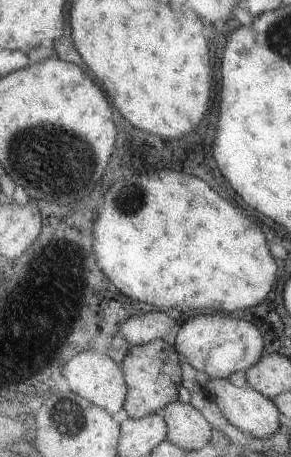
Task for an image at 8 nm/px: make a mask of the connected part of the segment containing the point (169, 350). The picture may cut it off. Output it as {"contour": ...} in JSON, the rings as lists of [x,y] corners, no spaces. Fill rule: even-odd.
{"contour":[[[154,339],[144,345],[136,345],[123,362],[129,394],[125,406],[131,418],[144,418],[150,414],[163,412],[172,403],[181,400],[184,358],[176,345],[169,344],[165,339]]]}

